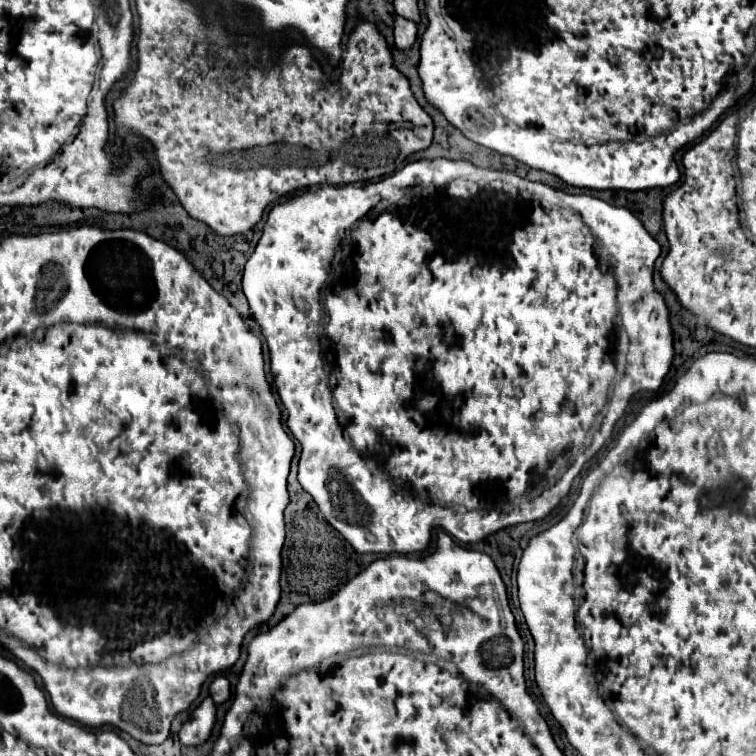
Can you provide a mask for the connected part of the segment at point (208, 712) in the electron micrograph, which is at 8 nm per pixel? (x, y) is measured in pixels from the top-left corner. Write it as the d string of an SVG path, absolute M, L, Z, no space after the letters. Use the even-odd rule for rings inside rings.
M206 697L190 715L190 719L182 725L178 737L182 745L202 745L208 741L208 737L212 735L216 723L216 705L210 697Z

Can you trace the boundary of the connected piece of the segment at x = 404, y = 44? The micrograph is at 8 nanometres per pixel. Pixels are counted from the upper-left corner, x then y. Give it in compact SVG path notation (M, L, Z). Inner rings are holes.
M394 15L394 41L398 49L408 49L416 41L416 23Z

